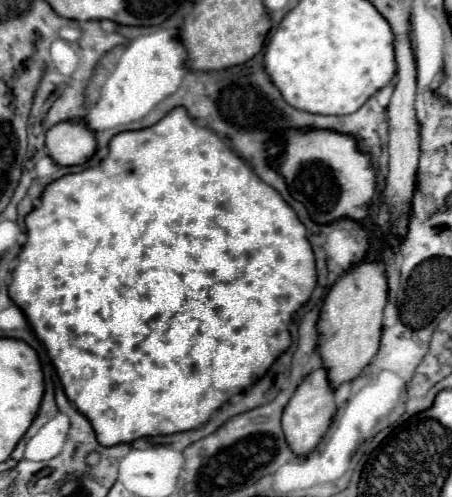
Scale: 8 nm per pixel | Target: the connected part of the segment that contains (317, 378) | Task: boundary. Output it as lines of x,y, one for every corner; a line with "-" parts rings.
321,366
317,370
313,370
295,390
295,394
291,396
289,404
283,410
283,432
287,438
287,444
291,446
293,452
297,454
309,454
319,440
323,438
323,434
327,432
331,418
335,416
337,404
335,404
335,390
329,384
329,376
327,370

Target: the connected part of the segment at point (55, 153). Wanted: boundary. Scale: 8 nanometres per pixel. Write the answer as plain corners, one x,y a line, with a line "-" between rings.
63,120
47,132
47,152
61,166
85,164
95,150
95,132
83,120

